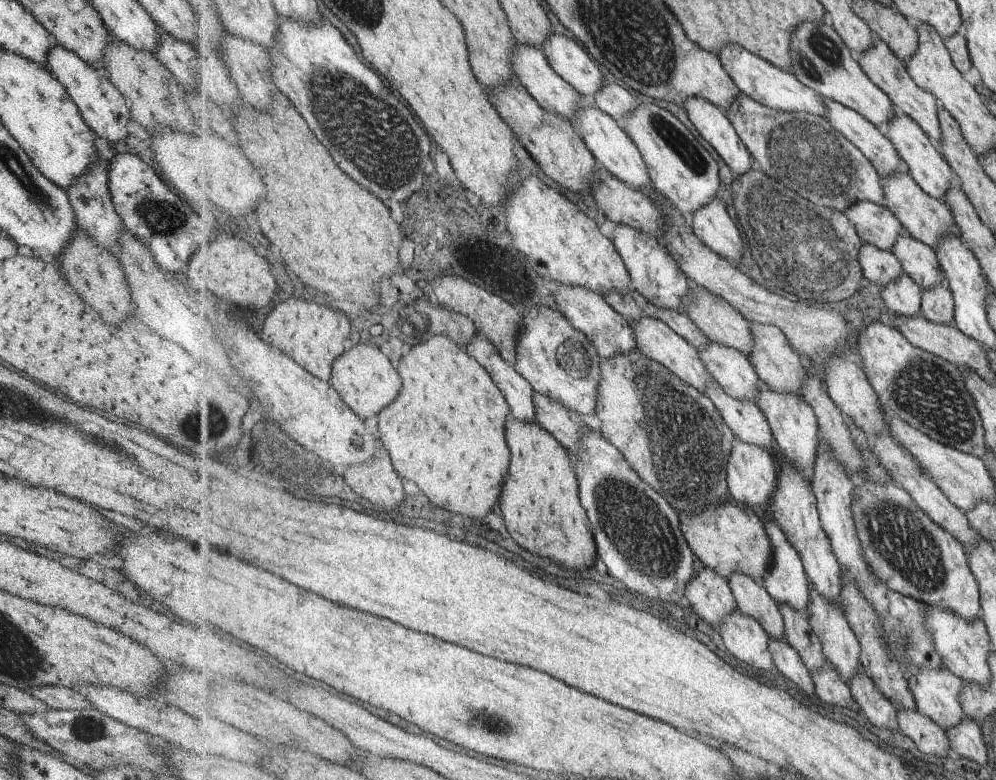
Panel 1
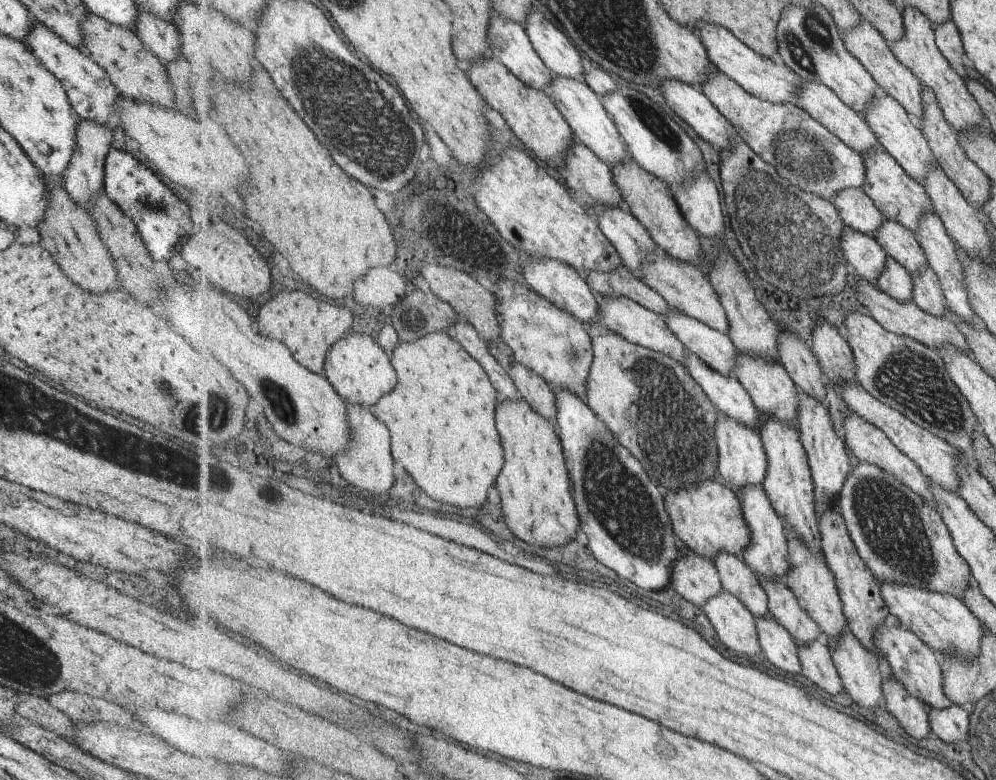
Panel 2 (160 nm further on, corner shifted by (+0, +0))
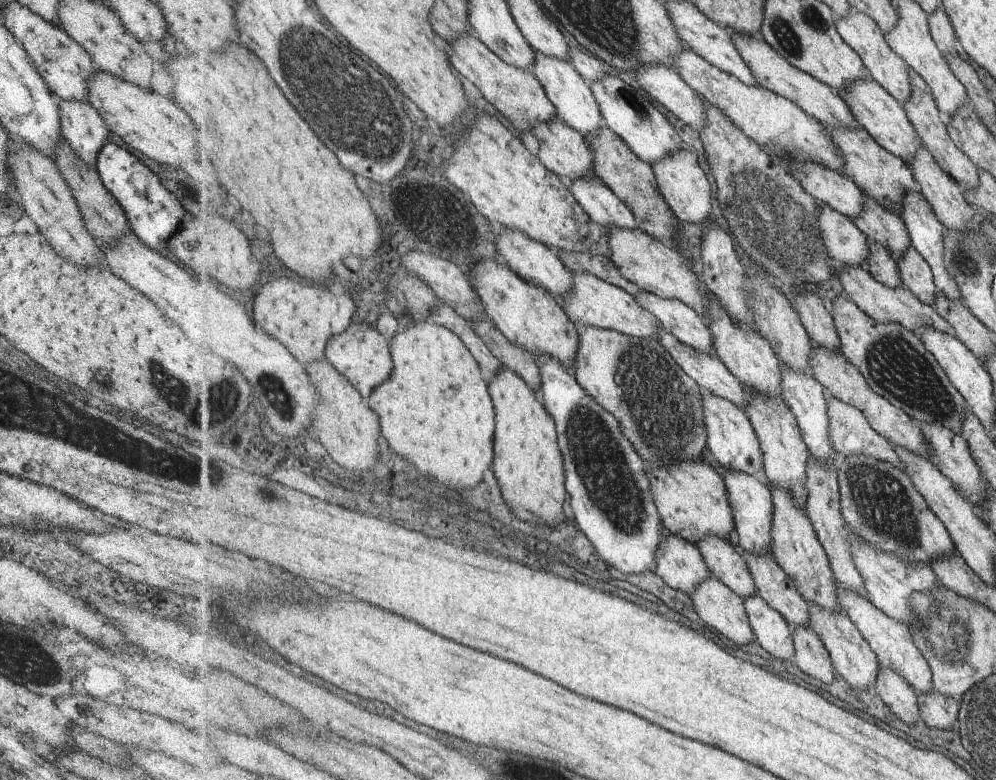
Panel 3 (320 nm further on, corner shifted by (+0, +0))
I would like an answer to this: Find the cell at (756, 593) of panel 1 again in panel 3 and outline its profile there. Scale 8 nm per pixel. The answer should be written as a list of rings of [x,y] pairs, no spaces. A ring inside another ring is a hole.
[[[713,533],[707,534],[696,545],[713,576],[727,583],[727,586],[745,599],[757,594],[752,572],[737,546]]]

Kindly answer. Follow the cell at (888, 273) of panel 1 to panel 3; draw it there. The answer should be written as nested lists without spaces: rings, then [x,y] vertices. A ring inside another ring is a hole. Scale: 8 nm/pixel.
[[[822,205],[820,230],[829,254],[839,266],[866,266],[870,244],[866,235],[848,216]]]

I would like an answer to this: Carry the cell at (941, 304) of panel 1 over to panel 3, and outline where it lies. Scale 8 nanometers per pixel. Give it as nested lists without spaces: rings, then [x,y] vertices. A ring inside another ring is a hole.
[[[911,245],[897,261],[904,286],[911,289],[924,303],[935,306],[938,288],[928,261]]]

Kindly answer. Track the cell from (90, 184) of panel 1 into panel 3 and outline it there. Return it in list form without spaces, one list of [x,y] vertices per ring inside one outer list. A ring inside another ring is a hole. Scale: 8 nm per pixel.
[[[58,99],[57,104],[61,138],[93,169],[98,150],[107,142],[106,124],[88,102]]]

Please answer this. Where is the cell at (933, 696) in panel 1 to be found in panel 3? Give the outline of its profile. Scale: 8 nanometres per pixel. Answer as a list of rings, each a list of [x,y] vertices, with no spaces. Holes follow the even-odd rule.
[[[836,580],[836,595],[841,608],[851,617],[858,626],[863,638],[871,645],[883,667],[891,667],[902,674],[921,693],[930,693],[934,690],[934,672],[928,658],[925,658],[920,648],[917,648],[913,634],[907,623],[885,614],[876,607],[865,595],[855,587],[839,583]]]

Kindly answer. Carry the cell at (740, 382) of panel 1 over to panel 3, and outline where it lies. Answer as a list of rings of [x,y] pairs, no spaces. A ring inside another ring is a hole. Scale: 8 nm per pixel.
[[[642,290],[636,296],[636,299],[642,307],[646,307],[661,321],[663,330],[672,332],[681,342],[695,347],[698,351],[717,355],[714,338],[709,326],[707,326],[707,322],[704,320],[704,316],[687,306],[687,303],[679,299],[666,299],[646,290]]]

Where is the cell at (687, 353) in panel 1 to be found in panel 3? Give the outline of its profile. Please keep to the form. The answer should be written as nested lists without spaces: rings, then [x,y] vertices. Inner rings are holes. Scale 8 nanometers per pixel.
[[[574,271],[572,274],[574,275],[572,287],[561,296],[560,302],[569,318],[580,329],[586,326],[596,326],[613,329],[632,337],[659,340],[663,332],[661,321],[646,307],[642,307],[635,296],[623,290],[623,287],[599,278],[595,273]]]

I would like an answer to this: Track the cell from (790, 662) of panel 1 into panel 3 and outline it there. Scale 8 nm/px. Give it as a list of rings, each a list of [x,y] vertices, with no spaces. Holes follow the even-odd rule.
[[[759,594],[747,597],[745,601],[760,646],[777,660],[795,662],[793,629],[788,620]]]

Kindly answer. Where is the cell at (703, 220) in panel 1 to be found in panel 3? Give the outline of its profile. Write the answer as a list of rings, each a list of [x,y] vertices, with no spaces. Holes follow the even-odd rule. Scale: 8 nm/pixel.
[[[682,144],[678,151],[668,153],[666,157],[651,165],[654,167],[659,191],[681,223],[687,221],[703,224],[711,216],[711,182],[709,176],[703,172],[695,151],[685,150],[683,146]]]

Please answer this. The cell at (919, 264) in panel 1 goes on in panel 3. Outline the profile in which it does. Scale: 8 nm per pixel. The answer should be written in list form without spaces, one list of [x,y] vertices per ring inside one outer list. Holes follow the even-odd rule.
[[[866,197],[863,212],[852,221],[869,240],[883,243],[897,261],[912,245],[910,232],[899,214],[881,206],[874,198]]]

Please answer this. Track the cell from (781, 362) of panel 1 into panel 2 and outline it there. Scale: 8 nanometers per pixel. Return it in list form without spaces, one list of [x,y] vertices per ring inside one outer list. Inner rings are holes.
[[[725,250],[719,252],[713,264],[711,272],[707,272],[707,277],[717,291],[718,297],[726,310],[729,319],[727,333],[734,345],[739,352],[750,354],[752,357],[765,357],[766,359],[773,357],[776,361],[779,361],[778,336],[780,330],[769,316],[769,312],[759,304],[759,300],[755,296],[755,290],[749,284],[750,279],[747,278],[741,264],[735,260],[733,254],[727,254]]]

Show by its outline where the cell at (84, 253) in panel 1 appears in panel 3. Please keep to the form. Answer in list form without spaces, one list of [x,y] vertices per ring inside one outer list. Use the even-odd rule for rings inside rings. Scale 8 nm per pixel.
[[[9,133],[7,136],[9,140],[6,146],[6,167],[10,182],[19,196],[20,206],[23,207],[25,214],[36,224],[38,231],[44,235],[59,256],[73,260],[75,264],[81,264],[81,266],[97,264],[103,254],[97,250],[91,235],[85,229],[70,188],[54,162],[29,143]]]

